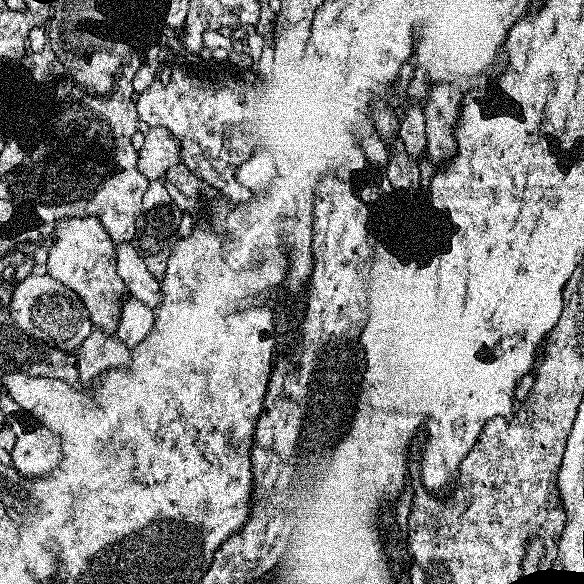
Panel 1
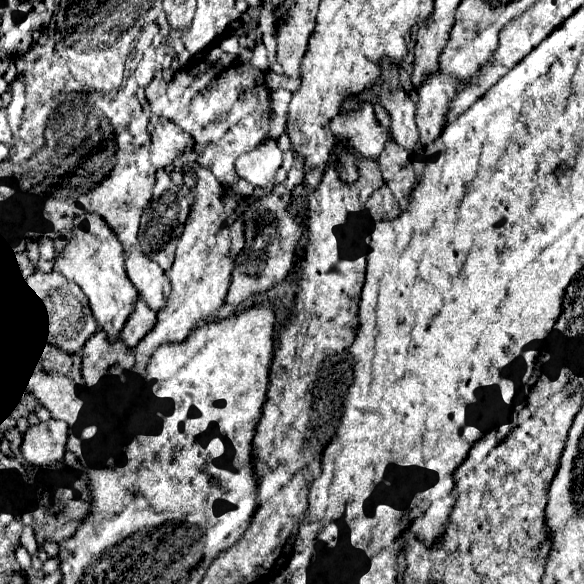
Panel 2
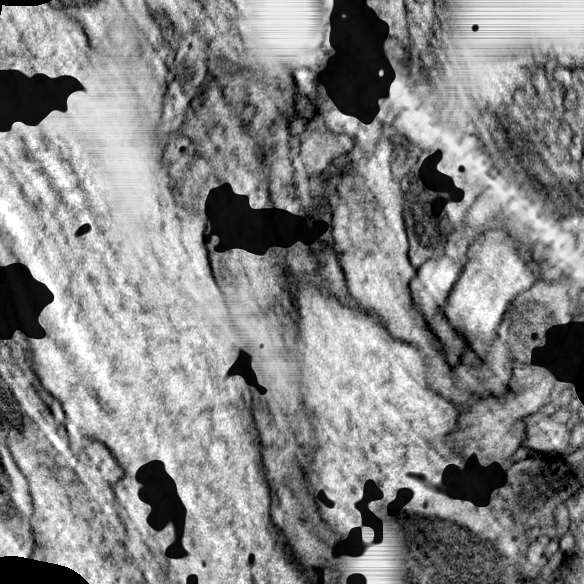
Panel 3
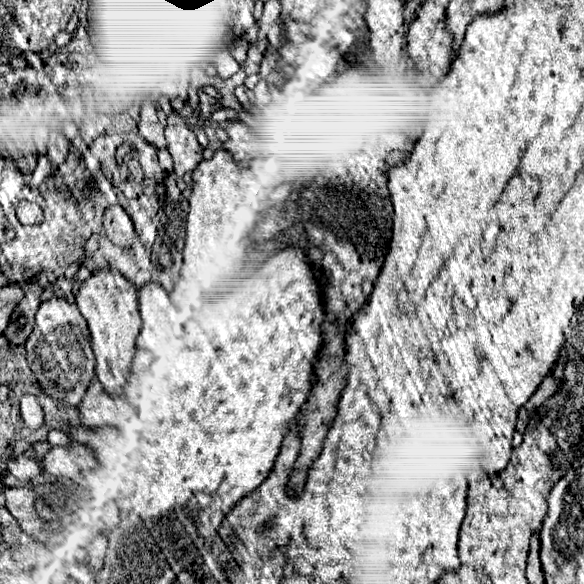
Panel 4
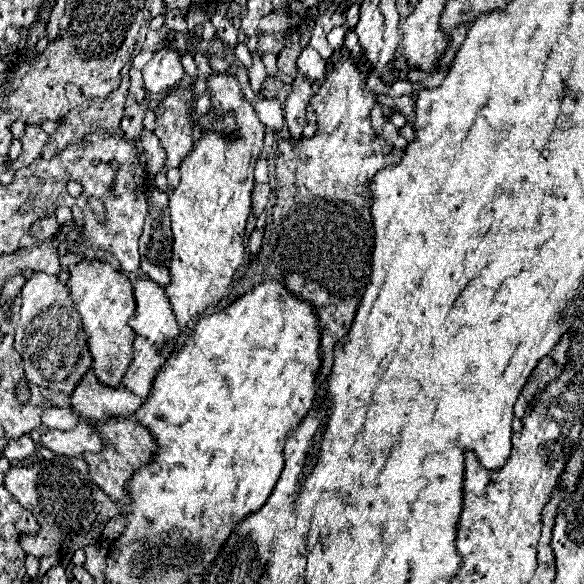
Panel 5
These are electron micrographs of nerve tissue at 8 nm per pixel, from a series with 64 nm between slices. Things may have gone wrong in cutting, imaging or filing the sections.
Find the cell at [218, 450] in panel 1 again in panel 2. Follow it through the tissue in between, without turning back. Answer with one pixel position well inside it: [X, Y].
[186, 490]

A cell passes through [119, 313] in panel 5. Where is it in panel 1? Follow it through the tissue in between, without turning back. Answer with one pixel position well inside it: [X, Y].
[85, 259]

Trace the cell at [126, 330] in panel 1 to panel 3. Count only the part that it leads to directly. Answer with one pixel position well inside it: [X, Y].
[453, 342]

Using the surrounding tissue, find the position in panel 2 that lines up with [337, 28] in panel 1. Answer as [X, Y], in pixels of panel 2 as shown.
[341, 20]

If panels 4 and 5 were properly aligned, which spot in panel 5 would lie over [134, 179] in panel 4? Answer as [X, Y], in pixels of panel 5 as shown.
[115, 169]

